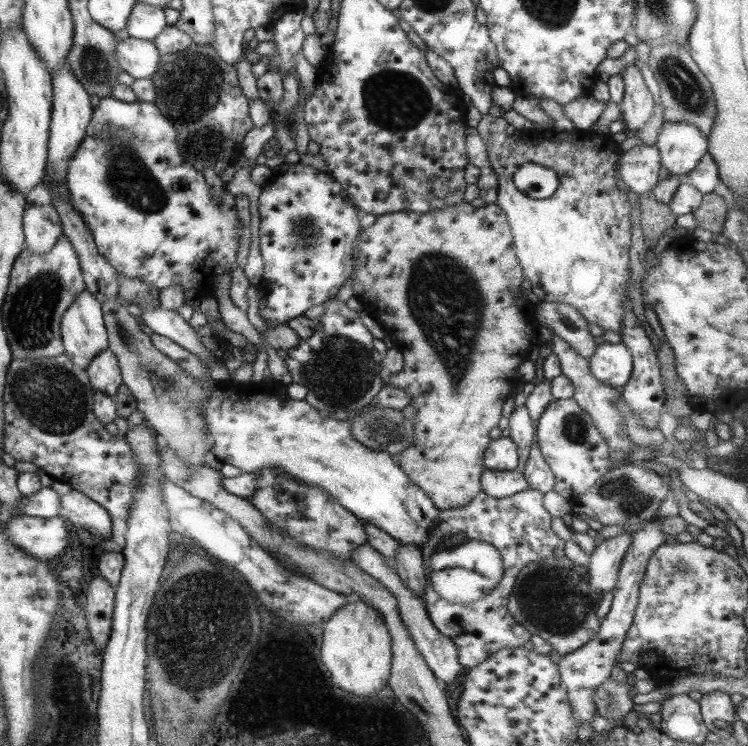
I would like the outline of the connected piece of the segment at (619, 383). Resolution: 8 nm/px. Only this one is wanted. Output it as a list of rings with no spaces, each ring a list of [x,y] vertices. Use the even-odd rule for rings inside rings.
[[[624,343],[598,345],[589,358],[592,376],[615,389],[622,389],[630,380],[633,369],[631,352]]]

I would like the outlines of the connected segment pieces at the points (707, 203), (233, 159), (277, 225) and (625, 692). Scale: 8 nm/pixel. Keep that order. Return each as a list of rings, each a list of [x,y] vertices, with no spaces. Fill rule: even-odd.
[[[714,192],[703,196],[702,204],[693,212],[698,227],[706,229],[714,235],[720,234],[728,217],[728,207],[722,196]]]
[[[193,42],[183,51],[161,55],[158,70],[150,79],[156,88],[154,104],[172,120],[186,163],[202,173],[218,161],[234,165],[243,156],[242,141],[253,129],[248,113],[250,101],[240,88],[237,69],[226,64],[209,44]]]
[[[301,163],[292,164],[286,170],[275,171],[275,175],[268,182],[266,186],[261,188],[261,194],[258,200],[257,206],[254,208],[255,215],[257,218],[255,222],[257,223],[256,230],[258,231],[259,237],[259,249],[263,256],[264,261],[264,274],[263,283],[260,286],[262,293],[265,295],[265,306],[262,310],[259,310],[260,316],[266,321],[271,320],[271,322],[287,323],[288,320],[292,318],[298,318],[301,316],[308,308],[312,306],[318,306],[318,304],[325,305],[331,299],[334,299],[338,294],[340,288],[344,286],[348,279],[351,278],[351,274],[354,272],[352,265],[352,252],[356,243],[359,240],[358,232],[362,232],[360,225],[360,217],[358,216],[358,211],[354,209],[350,203],[348,203],[348,198],[345,191],[341,188],[341,185],[332,178],[329,174],[315,170],[314,167],[304,166]]]
[[[610,676],[592,697],[597,713],[608,719],[614,727],[621,726],[621,719],[624,719],[635,706],[629,694],[630,688],[632,687],[628,687],[627,680],[619,683]]]

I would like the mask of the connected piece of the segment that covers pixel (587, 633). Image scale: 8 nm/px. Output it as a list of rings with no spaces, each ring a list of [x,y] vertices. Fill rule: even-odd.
[[[561,556],[527,564],[517,576],[507,609],[518,624],[528,629],[532,635],[546,640],[561,657],[564,657],[596,638],[600,622],[595,612],[603,596],[604,592],[592,588],[589,584],[589,569],[586,566],[578,566],[568,557]]]

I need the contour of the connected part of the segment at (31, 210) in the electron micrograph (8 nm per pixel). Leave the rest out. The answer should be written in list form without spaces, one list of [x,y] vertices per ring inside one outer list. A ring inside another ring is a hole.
[[[28,205],[23,214],[25,246],[33,252],[48,252],[63,235],[62,226],[52,205]]]

